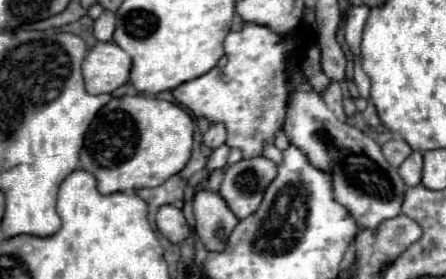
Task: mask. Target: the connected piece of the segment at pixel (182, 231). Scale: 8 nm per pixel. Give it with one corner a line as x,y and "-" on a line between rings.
162,206
158,210
156,226
174,244
180,244
190,236
190,226
188,226
182,210
178,210
174,206

